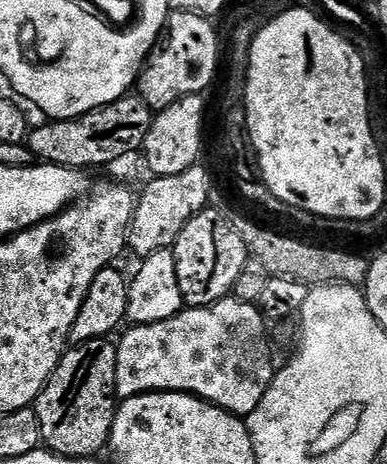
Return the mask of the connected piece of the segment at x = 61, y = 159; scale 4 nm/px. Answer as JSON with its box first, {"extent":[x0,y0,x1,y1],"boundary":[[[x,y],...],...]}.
{"extent":[26,96,155,172],"boundary":[[[128,96],[125,98],[118,98],[113,104],[109,104],[108,106],[102,106],[101,108],[97,108],[93,112],[89,112],[88,114],[83,114],[80,118],[60,118],[58,120],[47,120],[44,121],[44,126],[39,126],[30,131],[27,136],[26,146],[29,147],[30,150],[36,156],[36,159],[40,163],[50,164],[53,166],[67,166],[71,170],[82,170],[84,172],[90,171],[90,166],[107,166],[110,162],[119,162],[122,158],[127,158],[131,153],[142,151],[143,141],[145,140],[145,136],[149,136],[149,128],[153,124],[153,120],[155,119],[155,114],[147,105],[143,103],[143,99],[138,96]]]}

